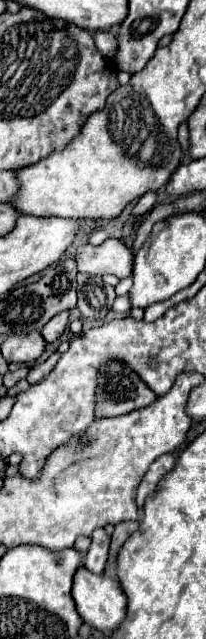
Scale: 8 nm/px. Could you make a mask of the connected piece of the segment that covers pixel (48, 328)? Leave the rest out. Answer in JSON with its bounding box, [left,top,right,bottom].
[42,311,70,343]

